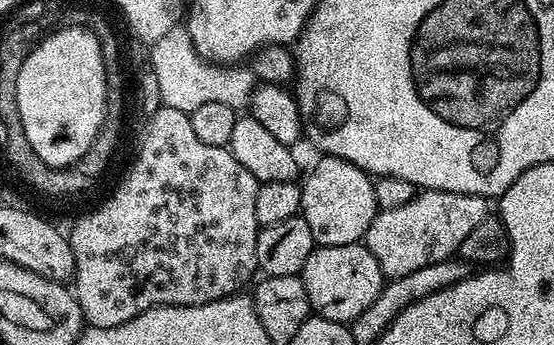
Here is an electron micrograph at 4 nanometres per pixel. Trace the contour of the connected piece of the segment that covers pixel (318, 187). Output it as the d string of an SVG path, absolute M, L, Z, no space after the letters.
M327 155L308 173L300 185L300 213L310 223L310 235L317 245L342 247L363 242L370 223L376 218L378 206L374 199L373 178L341 157Z

